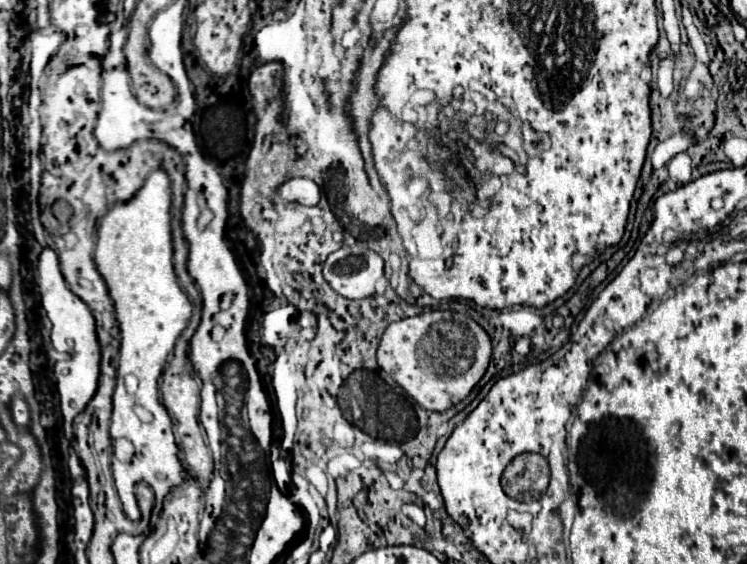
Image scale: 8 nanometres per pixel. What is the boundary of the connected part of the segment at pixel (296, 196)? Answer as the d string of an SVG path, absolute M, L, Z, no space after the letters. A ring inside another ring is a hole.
M289 179L279 187L277 193L287 201L297 201L309 207L319 203L319 187L311 179Z

